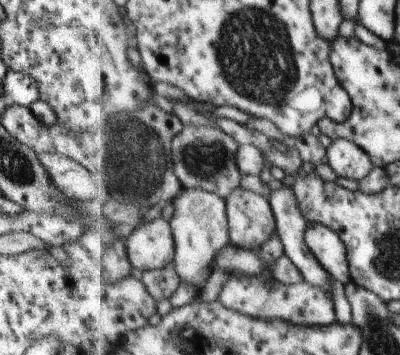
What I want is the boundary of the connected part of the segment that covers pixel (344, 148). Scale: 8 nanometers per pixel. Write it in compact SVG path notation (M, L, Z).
M338 139L327 143L329 164L338 176L360 182L375 170L375 161L372 160L371 153L357 145L356 141Z

